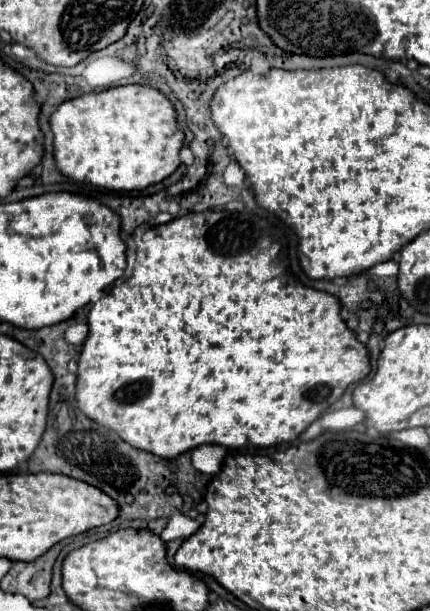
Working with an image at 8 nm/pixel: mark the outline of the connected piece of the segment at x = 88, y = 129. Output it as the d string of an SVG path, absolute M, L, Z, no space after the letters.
M142 84L114 86L102 92L82 94L66 100L50 116L54 132L54 158L60 172L76 182L88 182L108 190L142 190L168 178L180 166L180 150L184 146L184 132L178 128L176 110L170 100L156 88Z

